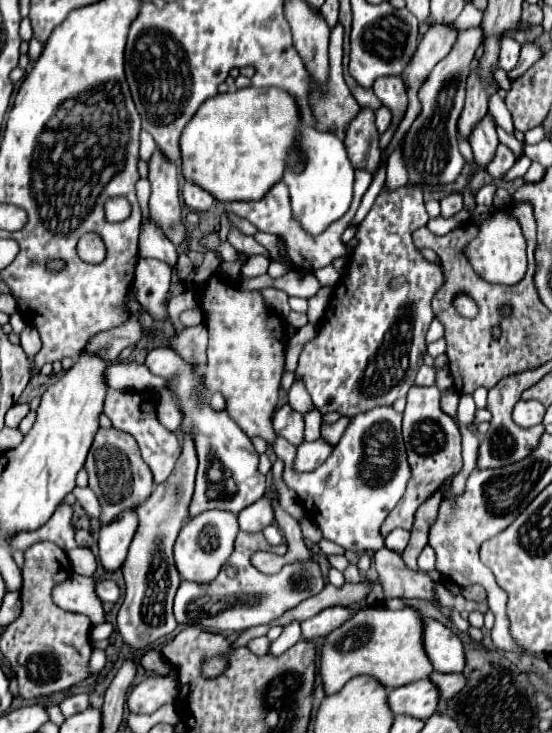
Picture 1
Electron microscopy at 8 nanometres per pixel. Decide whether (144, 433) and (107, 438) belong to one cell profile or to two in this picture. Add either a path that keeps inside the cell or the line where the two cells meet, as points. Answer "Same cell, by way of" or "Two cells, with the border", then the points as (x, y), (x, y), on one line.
Two cells, with the border (112, 426), (125, 433), (129, 433), (129, 435), (135, 438), (141, 457), (149, 466), (156, 484)

